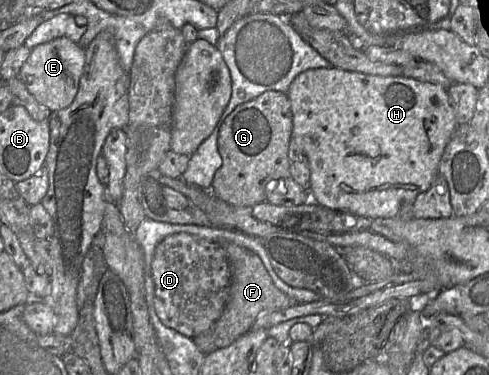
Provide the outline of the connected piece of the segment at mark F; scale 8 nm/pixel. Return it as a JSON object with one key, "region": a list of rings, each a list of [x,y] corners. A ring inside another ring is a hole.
{"region":[[[229,242],[222,245],[228,254],[232,279],[230,297],[221,317],[210,329],[192,338],[205,354],[224,348],[248,332],[261,314],[295,306],[298,302],[278,289],[261,258],[251,250]]]}

